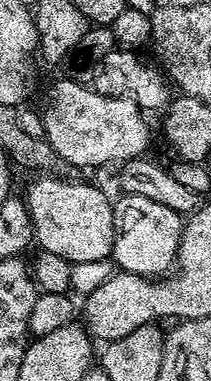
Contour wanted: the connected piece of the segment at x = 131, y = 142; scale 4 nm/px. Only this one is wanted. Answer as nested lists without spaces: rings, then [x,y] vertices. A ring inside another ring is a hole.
[[[63,78],[51,90],[47,103],[41,106],[45,138],[47,143],[69,164],[86,168],[86,166],[103,166],[106,162],[122,164],[130,158],[137,158],[148,153],[147,145],[151,142],[151,130],[147,127],[144,111],[129,98],[114,98],[98,94],[90,85],[82,86],[71,78]]]

